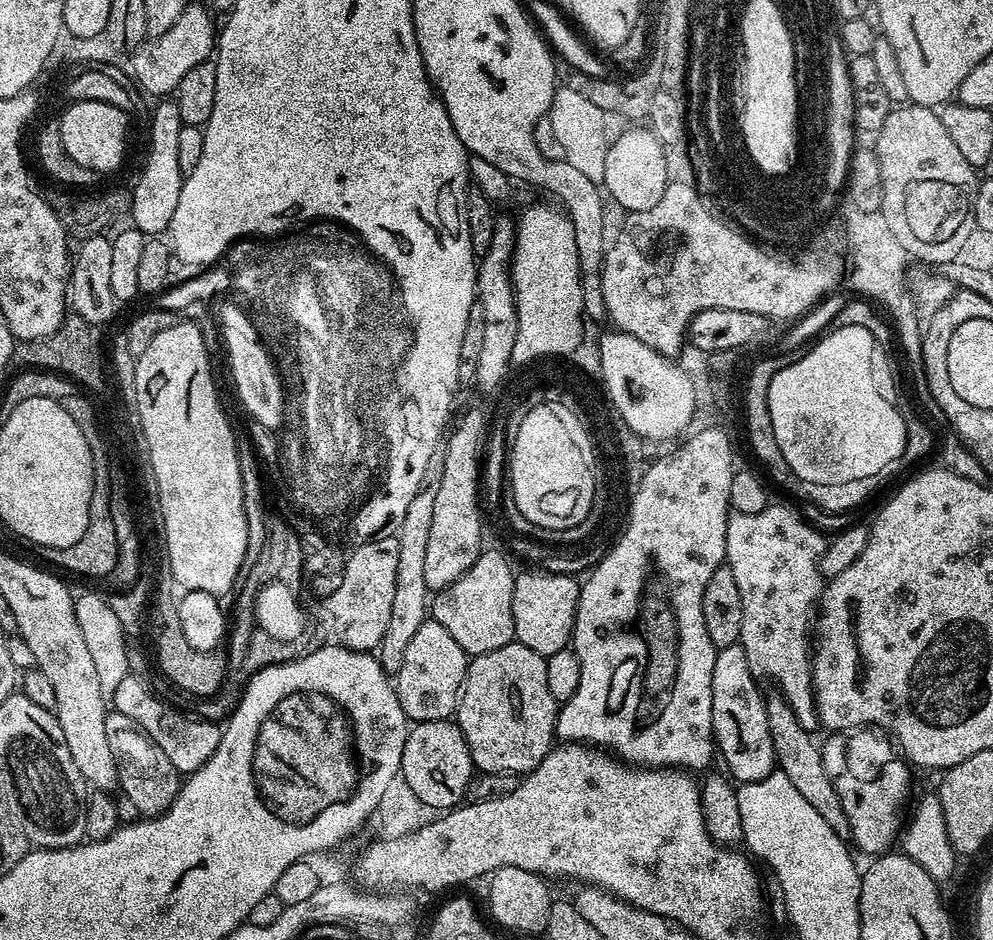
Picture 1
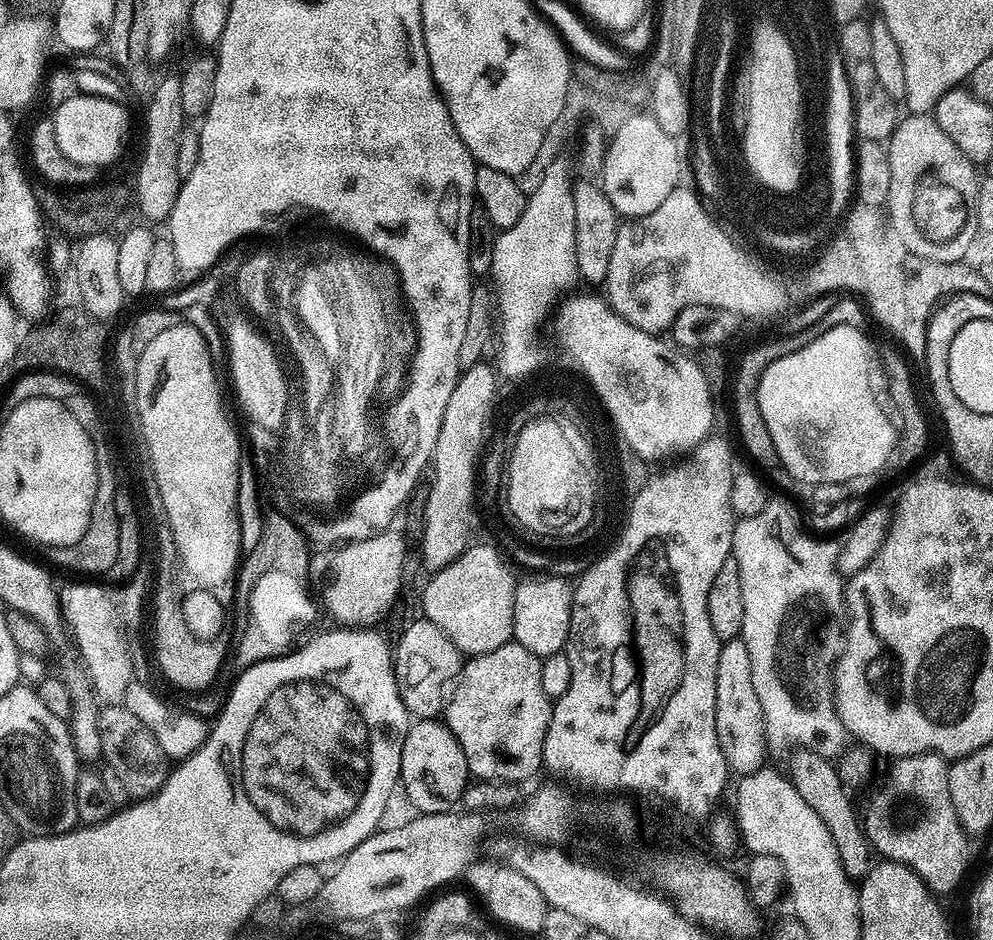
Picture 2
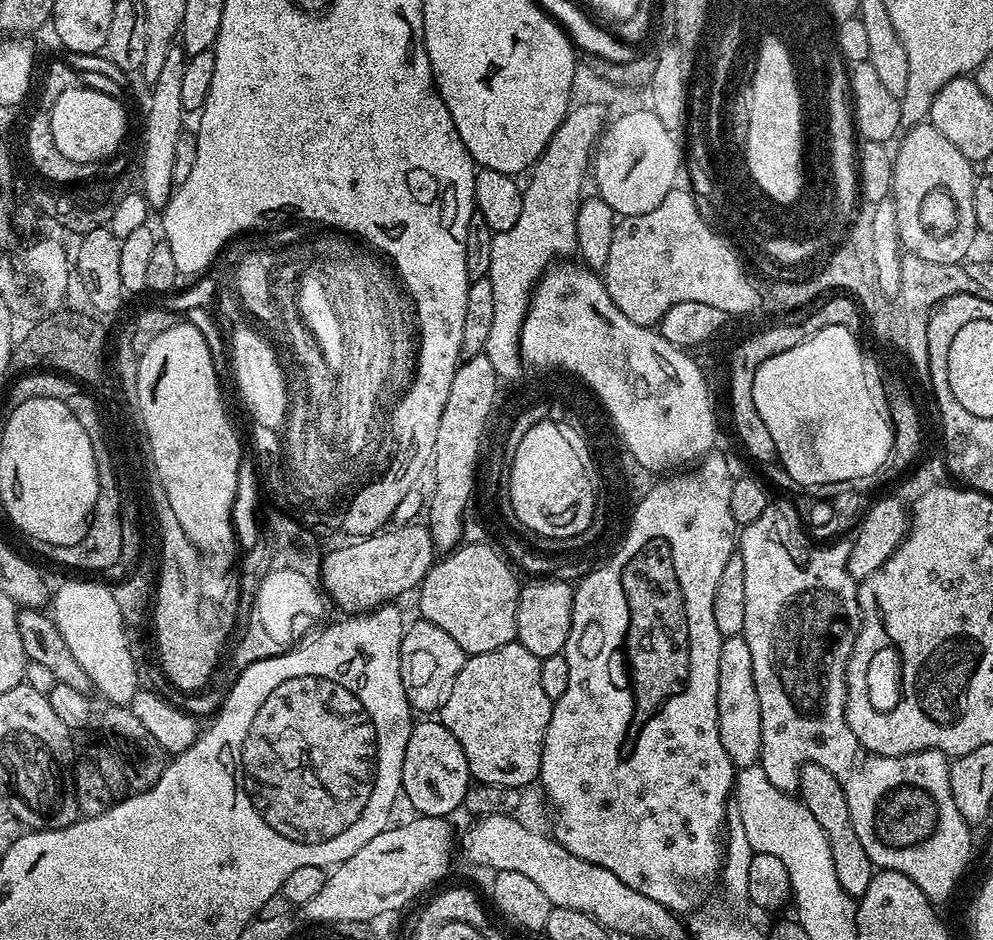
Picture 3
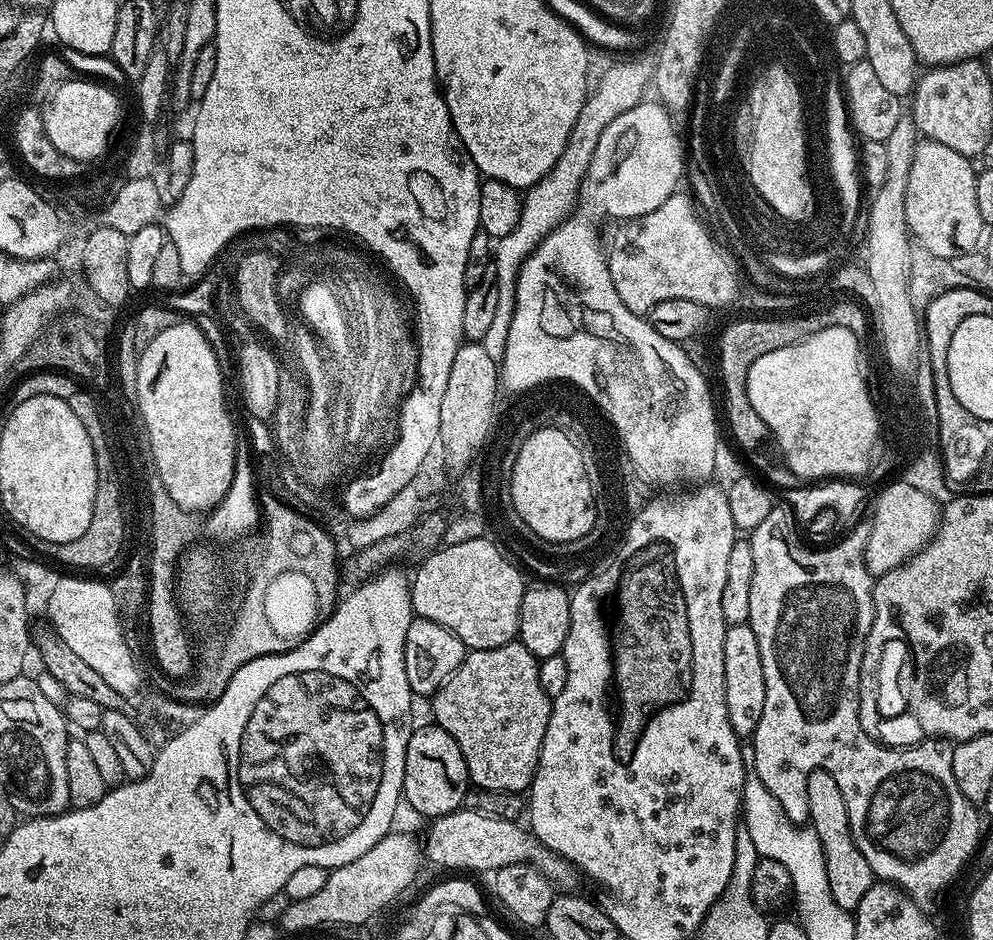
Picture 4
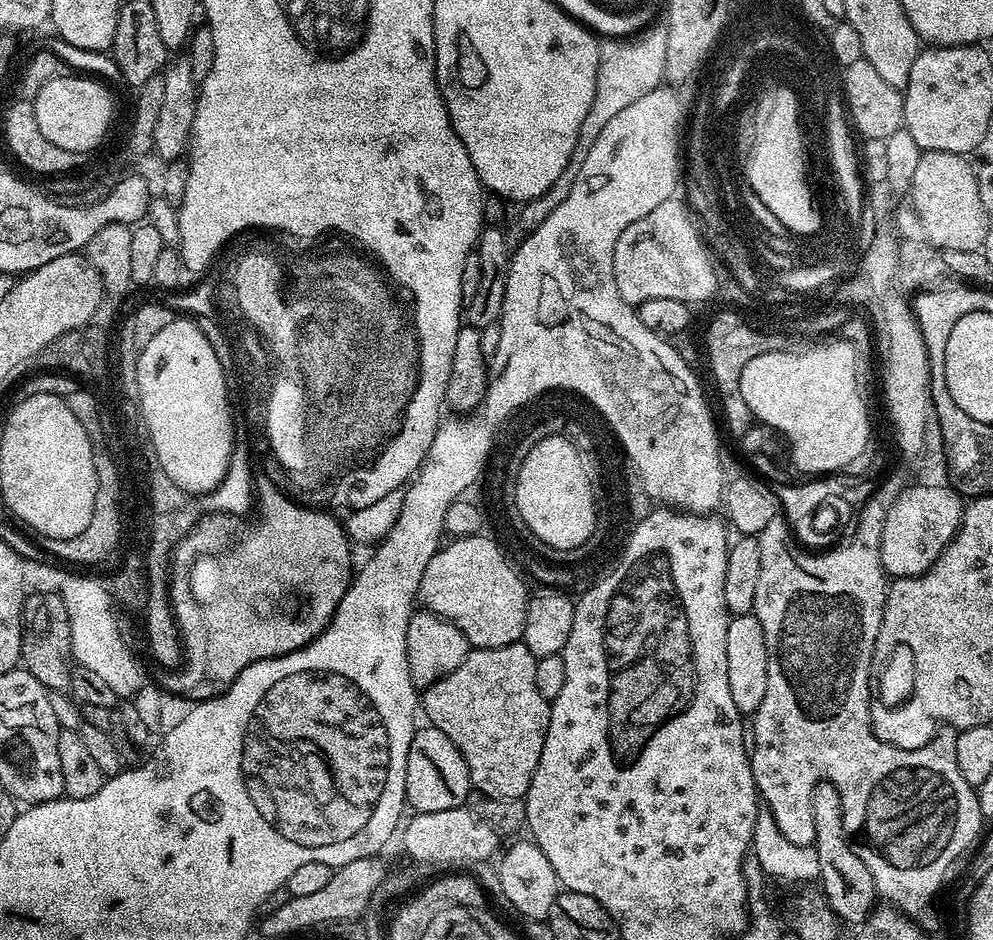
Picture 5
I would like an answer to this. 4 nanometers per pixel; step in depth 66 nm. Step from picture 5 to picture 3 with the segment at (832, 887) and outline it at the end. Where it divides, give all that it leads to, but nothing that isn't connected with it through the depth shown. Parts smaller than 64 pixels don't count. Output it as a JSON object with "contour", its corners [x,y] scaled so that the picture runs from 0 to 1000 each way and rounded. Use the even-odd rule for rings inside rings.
{"contour":[[[824,813],[808,814],[804,850],[812,857],[812,862],[816,862],[816,866],[820,866],[820,871],[823,872],[824,879],[828,879],[836,896],[836,909],[840,913],[840,930],[844,930],[848,947],[852,947],[852,951],[859,955],[872,951],[872,943],[876,943],[880,921],[872,909],[872,903],[868,901],[868,896],[864,896],[864,887],[860,887],[860,874],[856,874],[856,857],[852,853],[852,845],[844,828]]]}

